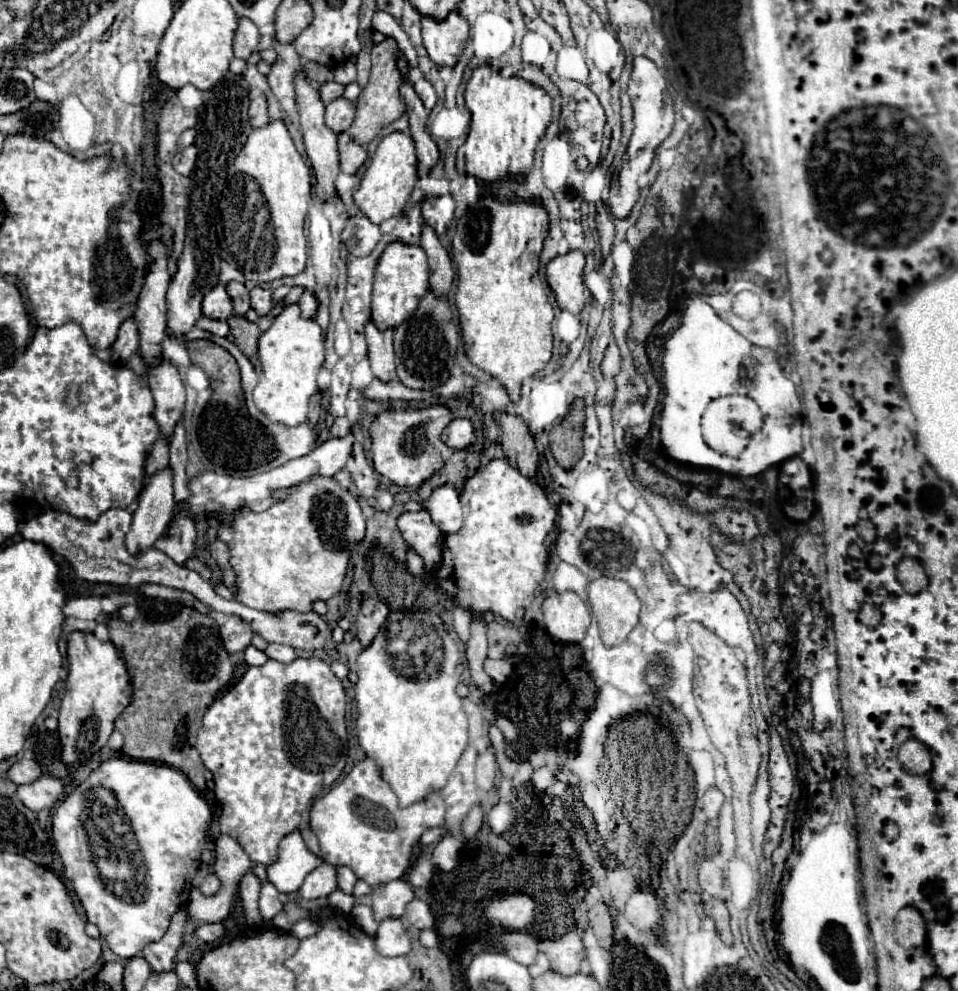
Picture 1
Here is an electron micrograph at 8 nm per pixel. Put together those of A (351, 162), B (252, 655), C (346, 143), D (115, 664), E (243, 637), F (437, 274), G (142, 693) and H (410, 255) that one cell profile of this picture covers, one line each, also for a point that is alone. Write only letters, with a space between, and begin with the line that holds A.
A C
B
D
E
F
G
H

